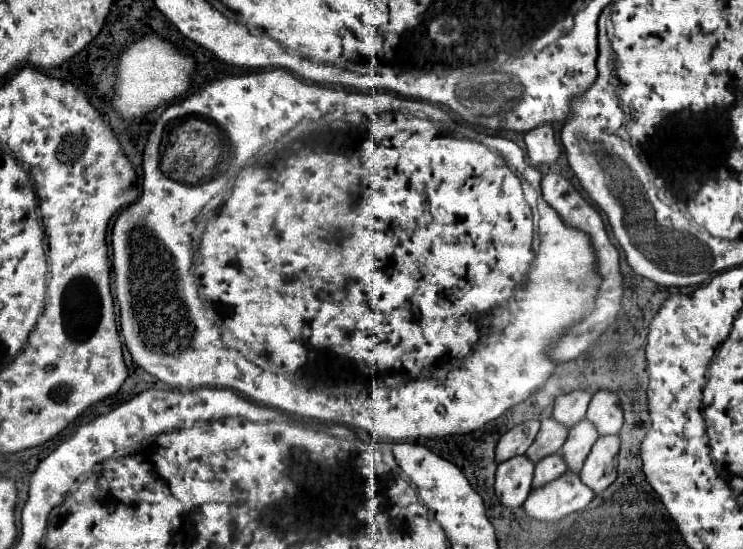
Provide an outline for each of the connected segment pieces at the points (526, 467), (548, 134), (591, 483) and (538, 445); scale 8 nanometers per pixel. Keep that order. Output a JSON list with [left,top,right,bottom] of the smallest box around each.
[[495,456,533,508],[525,126,561,166],[579,436,619,496],[525,418,567,464]]

